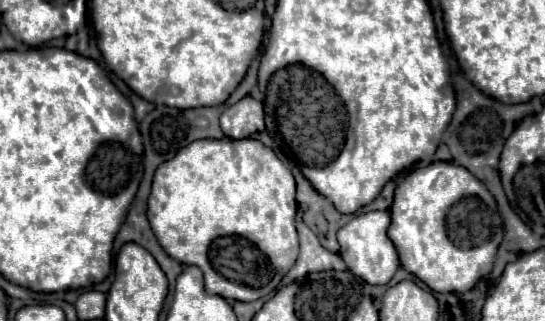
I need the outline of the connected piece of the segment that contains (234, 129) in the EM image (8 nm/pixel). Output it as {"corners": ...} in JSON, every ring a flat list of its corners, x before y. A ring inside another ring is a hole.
{"corners":[[244,96,240,102,226,108,220,116,220,128,228,138,248,138,254,132,264,130,262,102,252,96]]}

